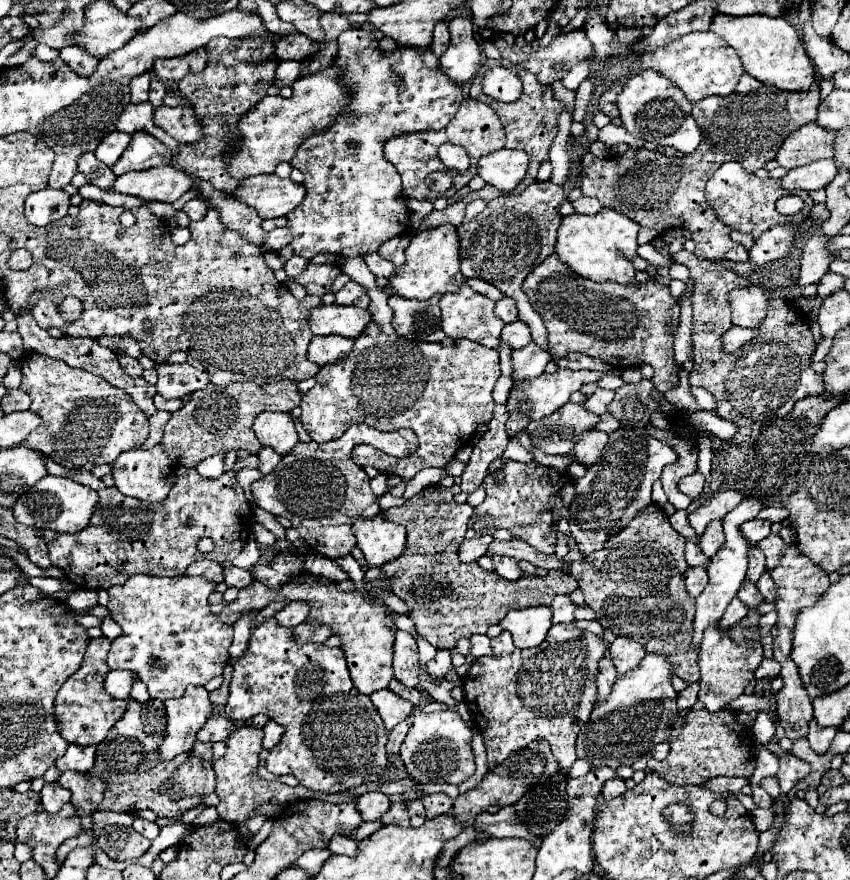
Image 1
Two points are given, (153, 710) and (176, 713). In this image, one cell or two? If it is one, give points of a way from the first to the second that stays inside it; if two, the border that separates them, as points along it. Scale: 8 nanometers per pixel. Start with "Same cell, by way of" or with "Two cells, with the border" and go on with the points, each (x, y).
Two cells, with the border (164, 703), (167, 715), (167, 727), (163, 736), (163, 741), (160, 741), (159, 747), (156, 749), (156, 751), (159, 751)

